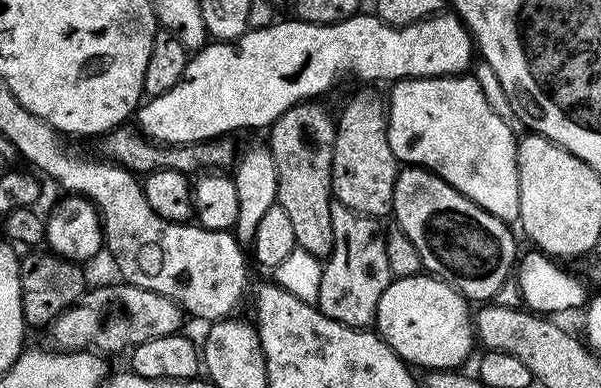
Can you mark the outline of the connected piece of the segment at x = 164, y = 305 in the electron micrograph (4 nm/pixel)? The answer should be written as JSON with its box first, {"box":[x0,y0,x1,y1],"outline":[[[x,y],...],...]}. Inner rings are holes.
{"box":[48,280,184,356],"outline":[[[115,280],[111,286],[98,286],[87,289],[76,305],[69,306],[64,313],[49,327],[48,333],[54,337],[53,345],[59,351],[63,350],[89,350],[103,356],[129,352],[135,346],[144,344],[148,340],[160,340],[160,336],[172,336],[183,329],[182,318],[184,311],[168,296],[160,296],[160,292],[148,292],[144,288],[134,286],[130,282]]]}

